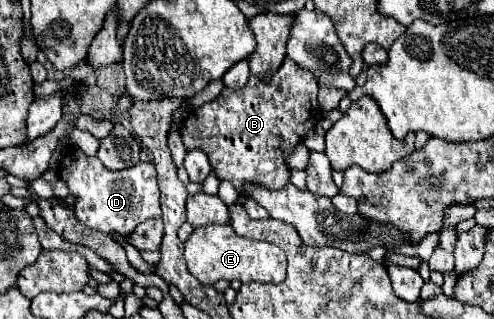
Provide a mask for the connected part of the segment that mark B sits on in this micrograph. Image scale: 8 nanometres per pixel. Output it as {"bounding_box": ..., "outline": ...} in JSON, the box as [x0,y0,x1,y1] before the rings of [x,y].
{"bounding_box":[180,58,322,194],"outline":[[[284,58],[282,66],[270,80],[260,80],[252,74],[244,88],[238,90],[224,88],[214,102],[208,102],[192,110],[188,118],[182,122],[182,130],[180,130],[184,146],[188,150],[202,148],[208,154],[210,166],[214,168],[218,178],[230,180],[236,186],[238,194],[244,194],[242,190],[244,182],[258,182],[266,188],[284,188],[290,176],[290,170],[286,166],[286,156],[304,138],[304,134],[312,126],[316,126],[322,118],[322,110],[316,96],[318,96],[318,82],[314,80],[314,74],[294,64],[294,60]]]}

